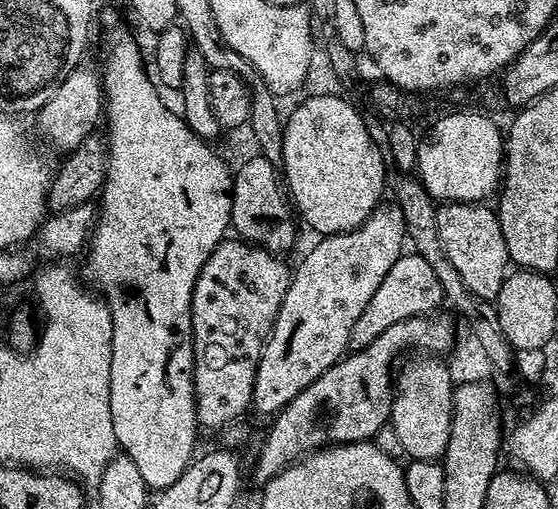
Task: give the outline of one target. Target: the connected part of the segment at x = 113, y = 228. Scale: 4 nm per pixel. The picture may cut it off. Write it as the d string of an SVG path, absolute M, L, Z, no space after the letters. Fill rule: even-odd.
M119 23L115 25L107 33L107 70L102 70L101 80L103 83L103 96L105 98L105 125L107 121L108 133L105 133L105 140L107 143L107 178L103 181L101 190L101 200L97 205L97 220L95 223L95 231L91 234L89 248L86 250L85 258L87 257L87 277L86 280L94 286L96 290L103 289L101 292L102 300L107 302L111 309L111 322L113 323L113 347L111 348L111 414L113 415L113 435L115 436L115 444L129 459L133 459L133 464L136 465L137 471L141 471L141 479L145 479L148 490L158 491L160 489L168 489L173 483L177 483L177 479L181 479L181 475L186 471L188 465L191 464L193 458L196 456L197 448L195 449L195 429L197 430L197 418L195 416L195 352L193 351L193 327L191 326L191 296L193 295L193 287L197 283L197 275L201 271L201 267L205 267L205 263L209 259L209 255L213 250L219 246L219 242L228 236L229 226L231 223L231 182L233 180L232 166L227 166L213 150L211 145L202 137L197 136L193 130L187 125L186 121L178 112L175 113L169 106L163 102L163 97L159 94L161 92L160 86L153 80L152 74L147 74L145 66L145 58L143 52L139 50L139 44L135 42L135 34L126 24Z

